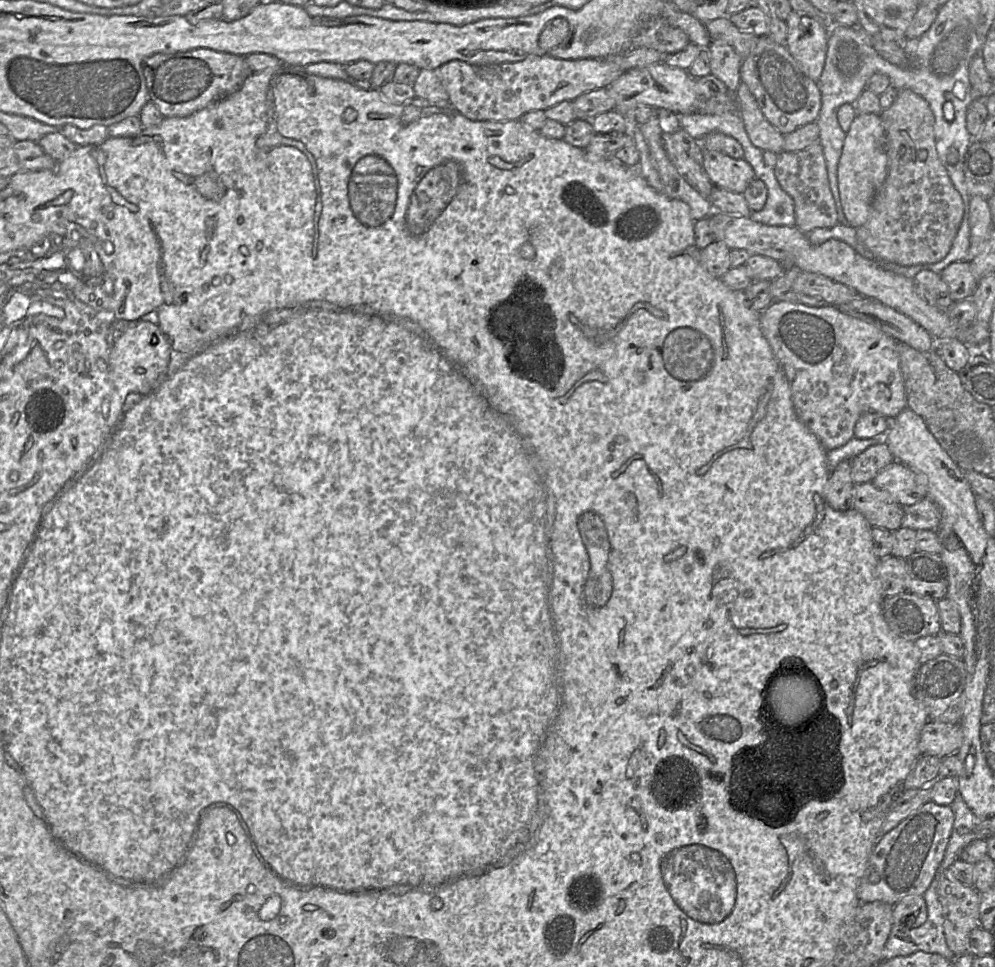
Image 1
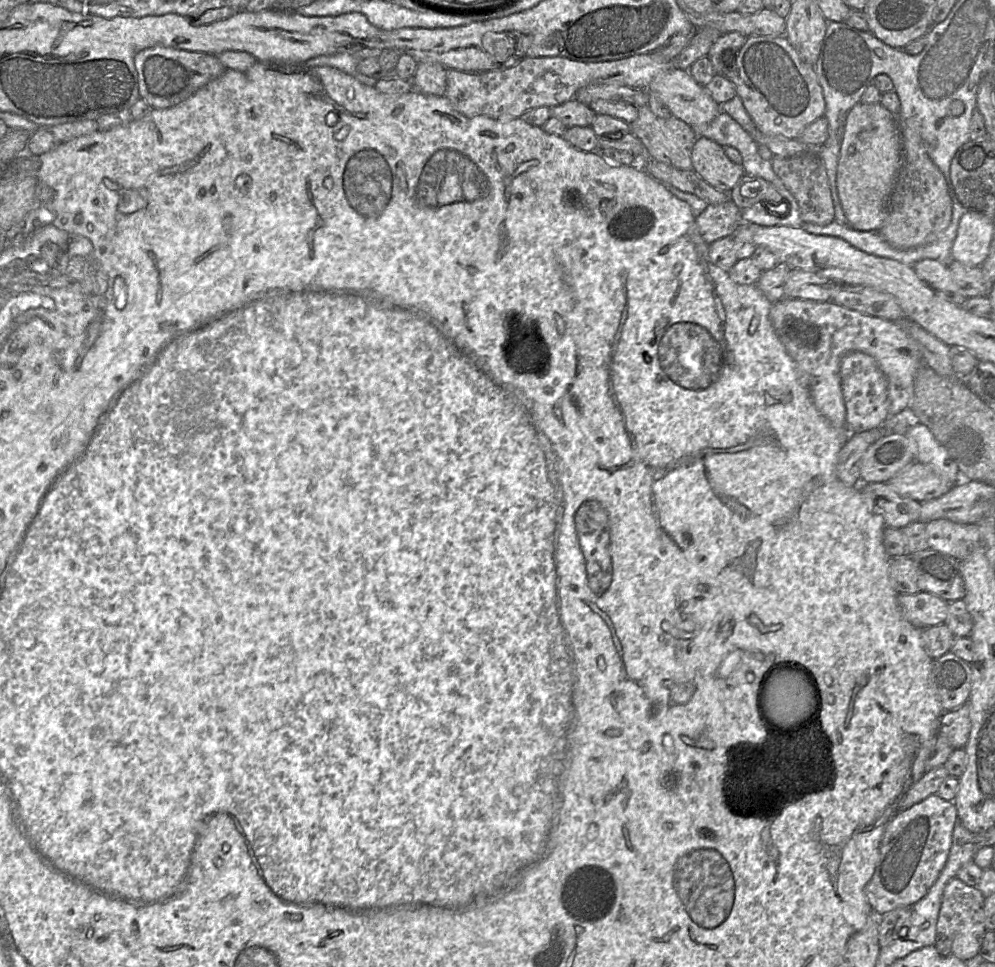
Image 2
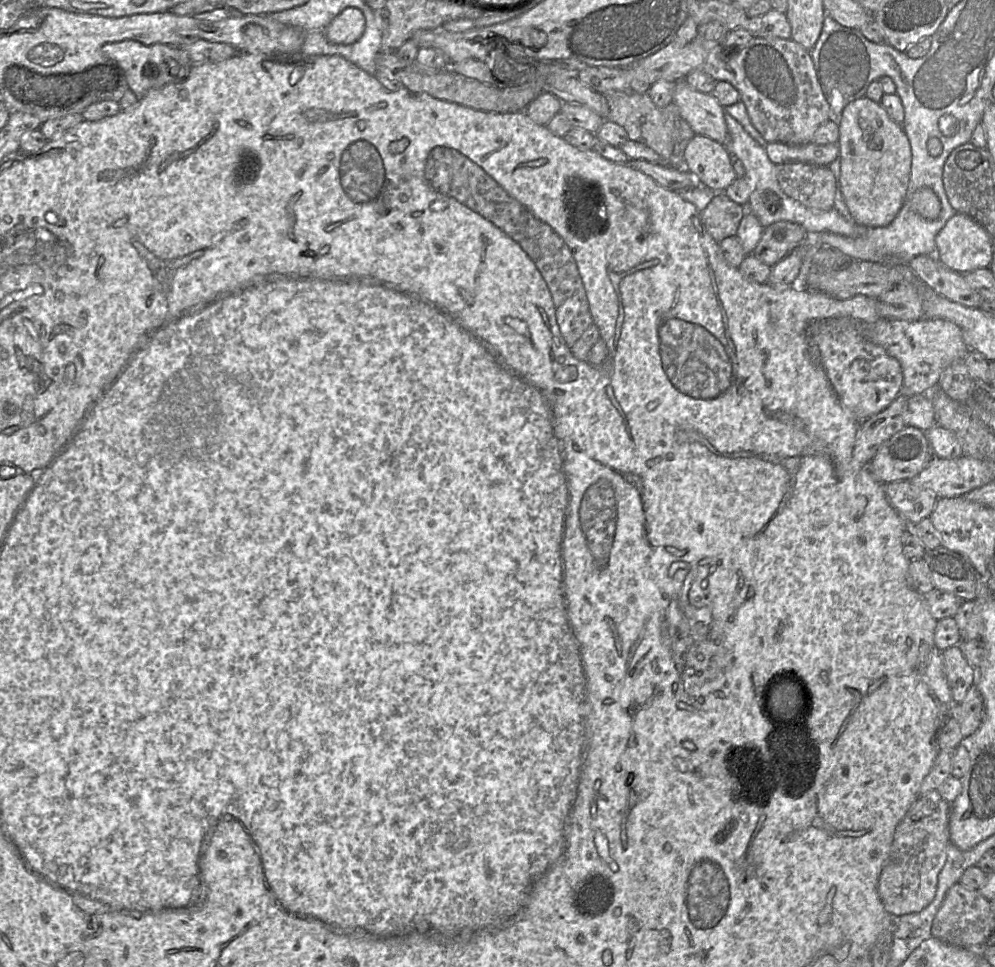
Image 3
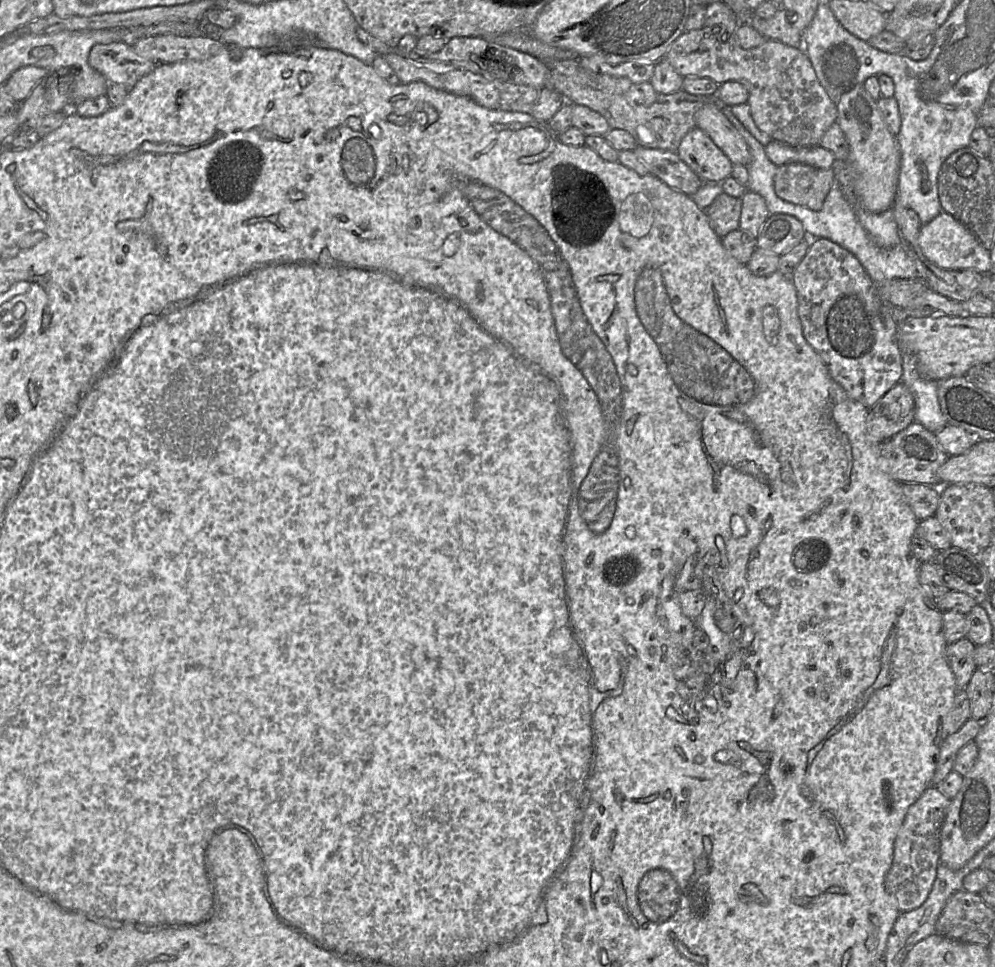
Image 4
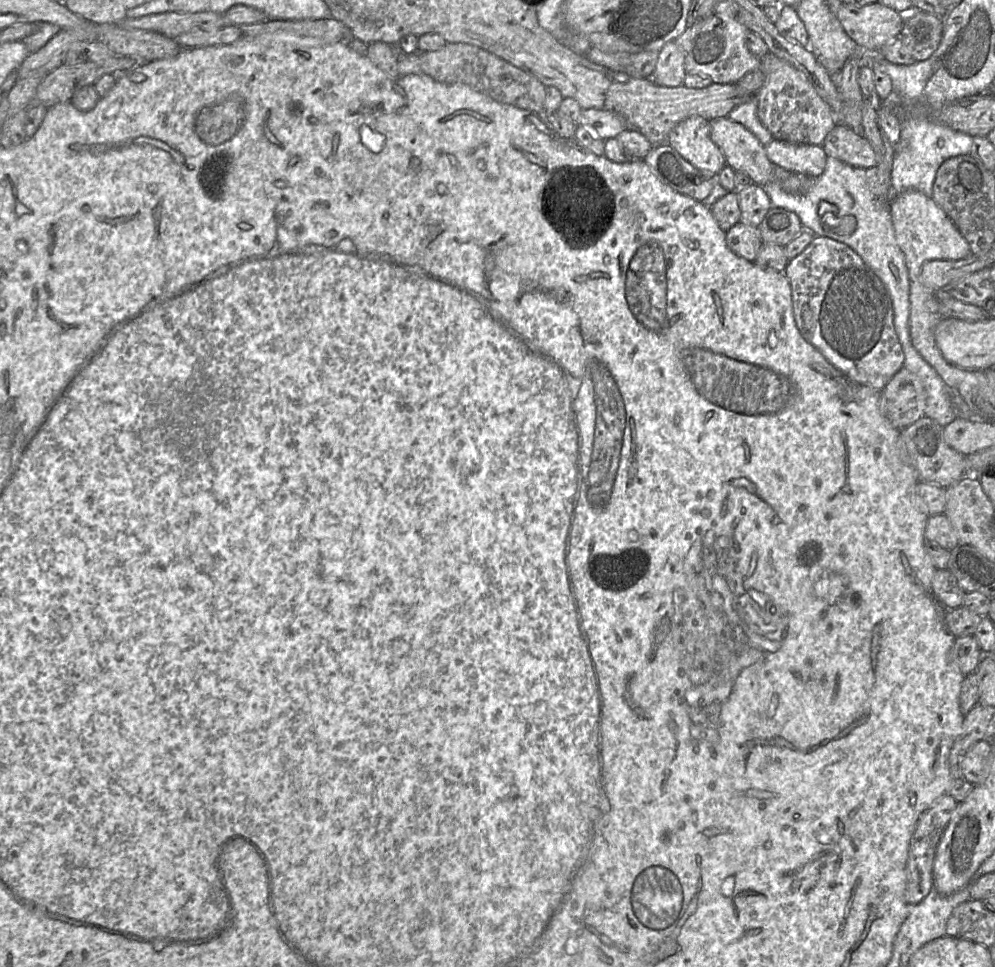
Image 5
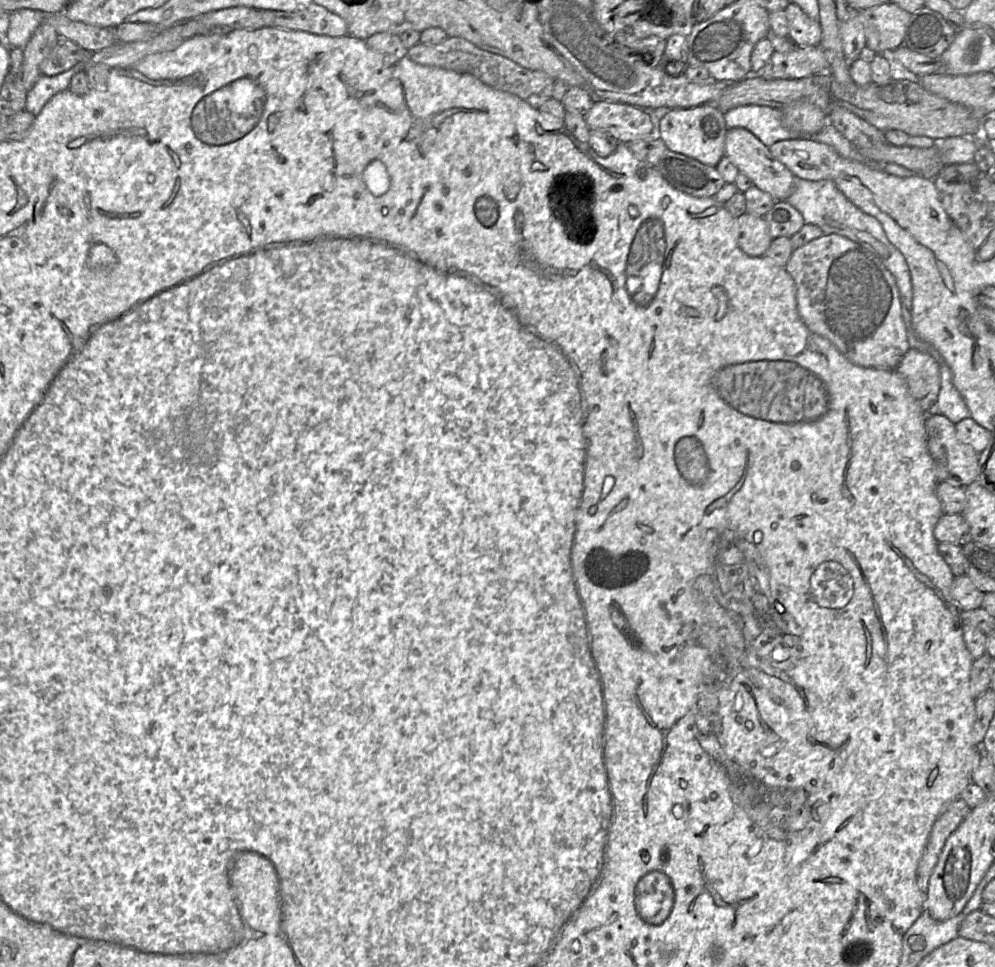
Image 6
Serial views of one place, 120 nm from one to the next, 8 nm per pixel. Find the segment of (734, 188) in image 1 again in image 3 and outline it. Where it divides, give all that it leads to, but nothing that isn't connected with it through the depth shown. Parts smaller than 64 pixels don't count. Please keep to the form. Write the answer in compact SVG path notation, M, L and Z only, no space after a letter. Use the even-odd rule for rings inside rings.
M696 134L684 152L684 169L690 172L700 185L720 193L736 179L731 154L719 142Z

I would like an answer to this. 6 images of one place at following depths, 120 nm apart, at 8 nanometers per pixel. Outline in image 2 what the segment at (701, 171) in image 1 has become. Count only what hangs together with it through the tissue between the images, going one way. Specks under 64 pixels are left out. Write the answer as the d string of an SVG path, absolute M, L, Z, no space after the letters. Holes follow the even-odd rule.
M648 105L638 107L638 117L630 124L630 132L638 137L646 148L646 156L651 160L663 162L681 170L692 169L692 150L698 138L694 129L684 121L671 115L669 118L657 117Z

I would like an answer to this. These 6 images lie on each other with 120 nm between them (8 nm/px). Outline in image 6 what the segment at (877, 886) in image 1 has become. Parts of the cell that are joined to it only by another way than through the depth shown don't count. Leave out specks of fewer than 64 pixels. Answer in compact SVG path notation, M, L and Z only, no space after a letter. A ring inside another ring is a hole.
M957 798L947 806L934 822L917 868L917 883L923 893L927 892L930 876L946 840L971 810L963 799Z

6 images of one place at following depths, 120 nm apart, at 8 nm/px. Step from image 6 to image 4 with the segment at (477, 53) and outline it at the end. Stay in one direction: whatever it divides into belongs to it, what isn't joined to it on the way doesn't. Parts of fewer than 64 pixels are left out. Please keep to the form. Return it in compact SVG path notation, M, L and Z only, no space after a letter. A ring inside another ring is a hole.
M389 53L381 55L394 70L400 83L423 82L428 86L458 96L471 98L477 104L501 111L516 111L532 114L541 89L528 85L518 85L496 78L487 78L468 70L460 70L442 63L424 63L410 60L402 54Z

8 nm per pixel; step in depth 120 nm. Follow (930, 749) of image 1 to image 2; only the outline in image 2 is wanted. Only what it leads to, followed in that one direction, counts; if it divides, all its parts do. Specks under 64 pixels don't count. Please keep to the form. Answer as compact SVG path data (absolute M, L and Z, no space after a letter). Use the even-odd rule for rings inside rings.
M968 701L955 710L944 712L940 718L937 736L948 739L953 749L964 748L971 730Z

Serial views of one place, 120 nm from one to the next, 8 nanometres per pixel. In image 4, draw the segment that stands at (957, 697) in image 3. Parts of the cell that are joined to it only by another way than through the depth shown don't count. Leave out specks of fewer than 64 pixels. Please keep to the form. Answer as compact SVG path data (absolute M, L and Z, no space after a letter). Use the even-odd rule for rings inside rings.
M968 637L959 639L946 647L946 657L954 673L957 690L966 690L973 673L977 669L974 649L975 644Z

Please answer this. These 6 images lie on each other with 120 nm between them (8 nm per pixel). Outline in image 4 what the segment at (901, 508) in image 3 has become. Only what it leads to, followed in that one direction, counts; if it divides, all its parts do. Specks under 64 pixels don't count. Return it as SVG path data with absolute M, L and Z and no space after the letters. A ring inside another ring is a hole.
M909 482L901 483L906 502L920 521L933 516L940 501L940 487Z

